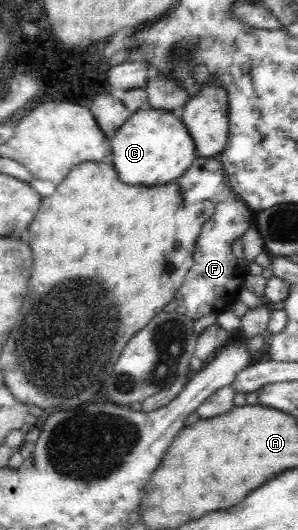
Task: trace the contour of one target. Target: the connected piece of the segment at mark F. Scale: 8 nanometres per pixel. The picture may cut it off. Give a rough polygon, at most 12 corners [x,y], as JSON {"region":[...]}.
{"region":[[218,158],[177,178],[184,206],[214,204],[173,298],[195,321],[239,298],[248,274],[232,253],[254,213]]}

